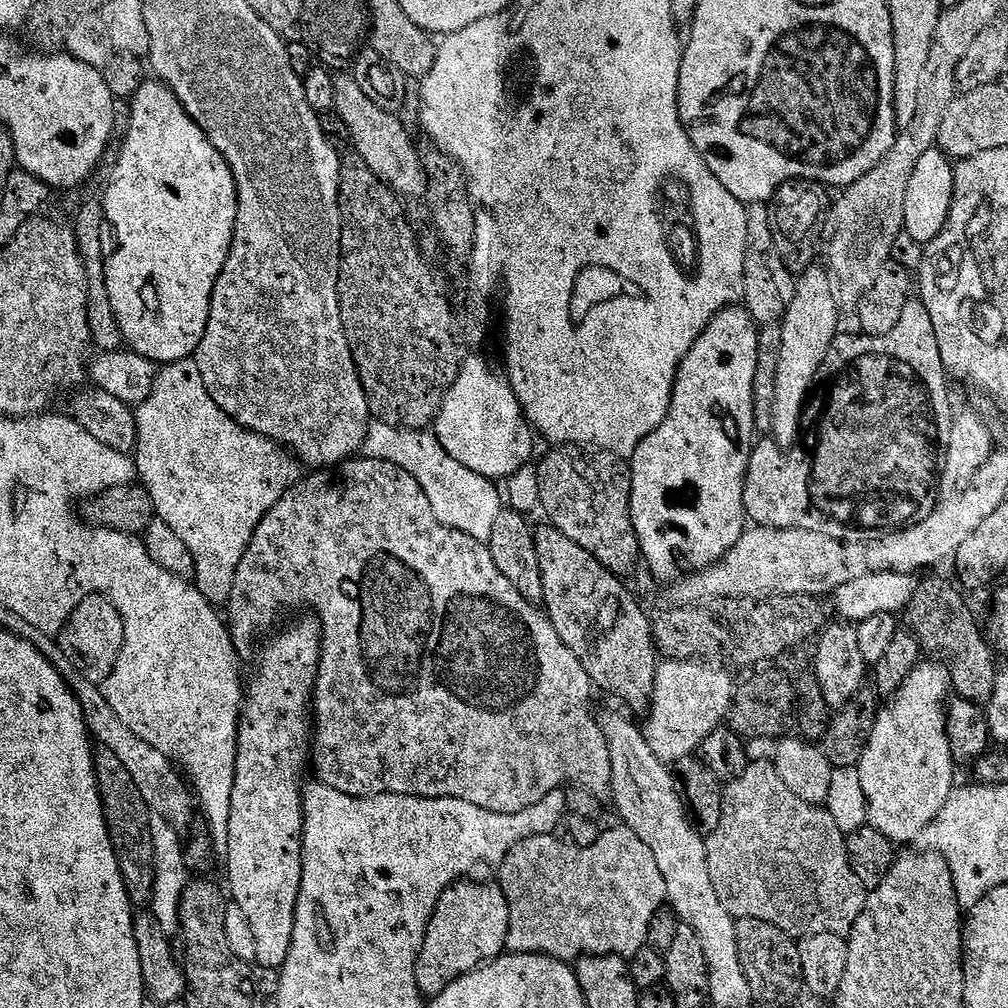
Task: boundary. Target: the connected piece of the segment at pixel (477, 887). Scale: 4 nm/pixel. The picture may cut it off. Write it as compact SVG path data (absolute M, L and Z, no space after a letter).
M465 878L451 884L438 898L438 906L428 923L426 938L416 963L416 981L421 997L442 994L467 972L475 972L505 951L510 939L510 906L499 883L475 884Z

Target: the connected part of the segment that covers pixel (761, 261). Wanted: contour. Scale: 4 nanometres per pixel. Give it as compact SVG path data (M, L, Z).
M746 204L744 205L748 215L748 245L746 246L746 258L744 259L744 299L743 307L748 309L757 325L779 325L784 319L790 302L794 302L794 290L796 289L796 277L782 266L782 258L774 250L772 231L768 221L769 205Z

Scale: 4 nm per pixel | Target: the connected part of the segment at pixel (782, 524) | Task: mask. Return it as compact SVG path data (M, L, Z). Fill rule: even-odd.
M757 439L752 445L744 479L744 514L753 525L762 528L793 528L822 532L826 517L810 494L812 461L797 450L785 451L775 439Z

